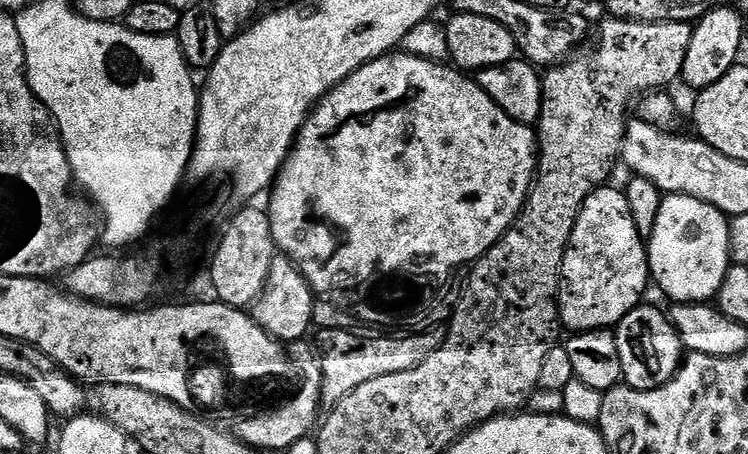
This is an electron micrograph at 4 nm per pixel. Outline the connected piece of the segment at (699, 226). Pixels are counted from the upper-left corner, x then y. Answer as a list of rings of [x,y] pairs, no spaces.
[[[665,195],[658,210],[658,222],[654,222],[652,235],[647,237],[648,271],[653,285],[656,284],[669,296],[669,301],[681,304],[708,302],[719,293],[722,282],[730,267],[728,258],[728,221],[729,217],[712,204],[689,196]]]

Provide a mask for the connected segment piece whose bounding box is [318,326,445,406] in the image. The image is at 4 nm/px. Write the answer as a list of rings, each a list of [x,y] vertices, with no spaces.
[[[437,326],[435,328],[423,329],[419,334],[372,334],[376,336],[363,336],[360,332],[347,332],[347,327],[325,328],[320,335],[320,365],[322,366],[322,394],[321,401],[325,405],[337,404],[346,394],[358,390],[362,382],[370,382],[370,378],[382,378],[386,374],[398,374],[402,370],[410,370],[438,346],[442,346],[445,329]]]

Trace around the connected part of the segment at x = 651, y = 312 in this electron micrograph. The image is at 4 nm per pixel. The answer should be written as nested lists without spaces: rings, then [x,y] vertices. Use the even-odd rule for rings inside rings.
[[[637,306],[615,325],[614,335],[618,342],[618,358],[622,358],[623,383],[640,392],[662,388],[676,377],[677,370],[686,356],[684,343],[671,319],[656,308]]]

